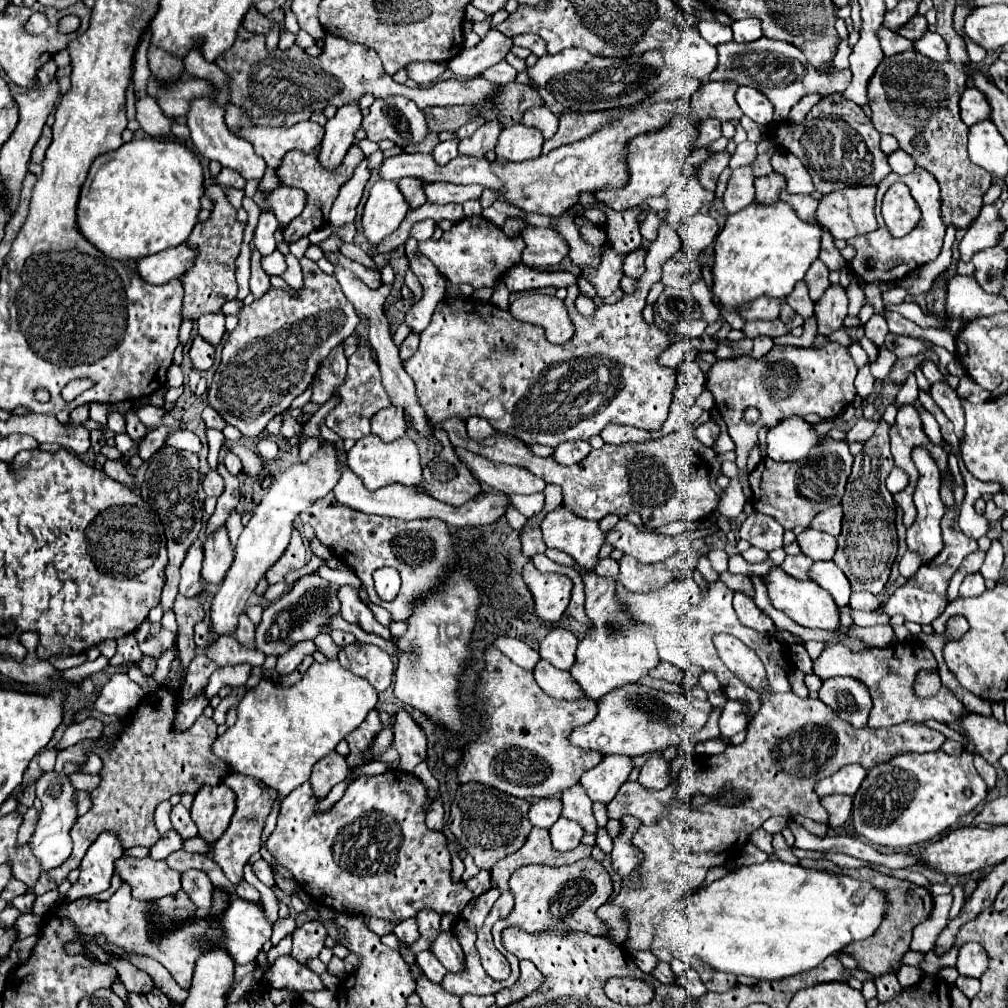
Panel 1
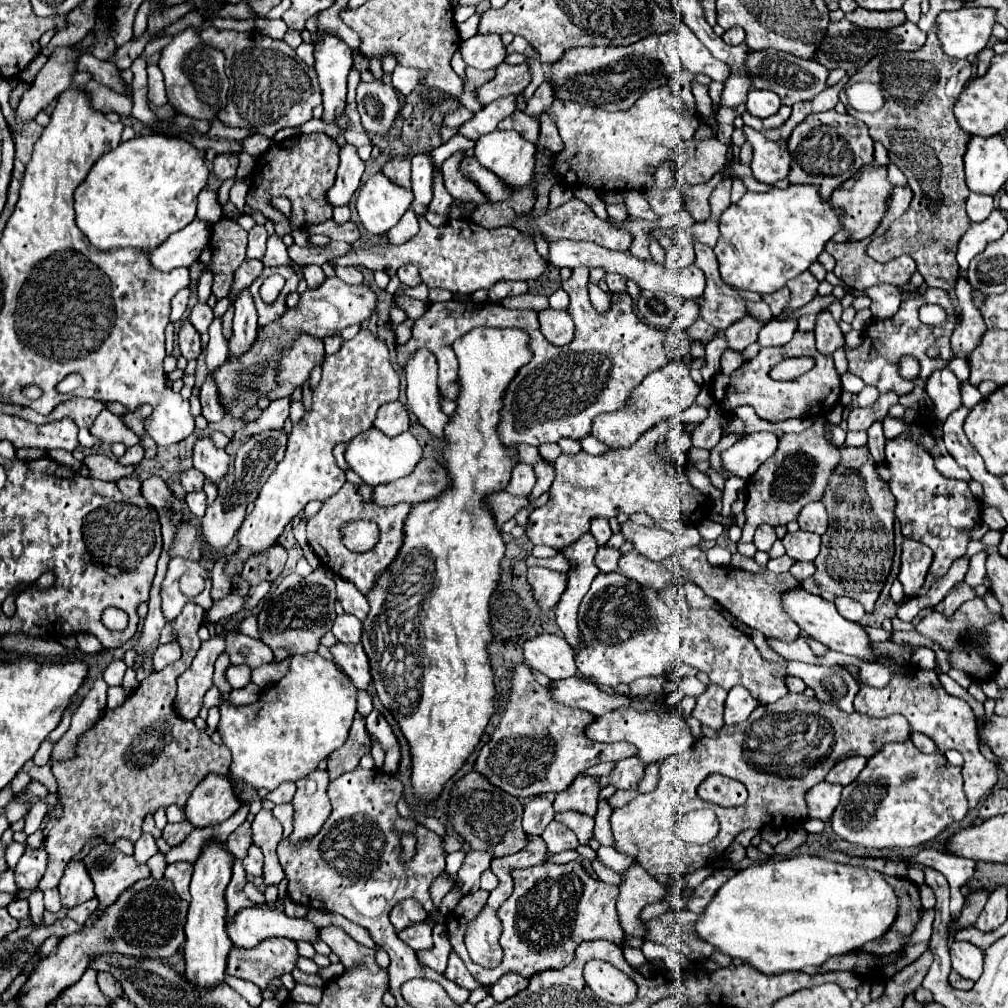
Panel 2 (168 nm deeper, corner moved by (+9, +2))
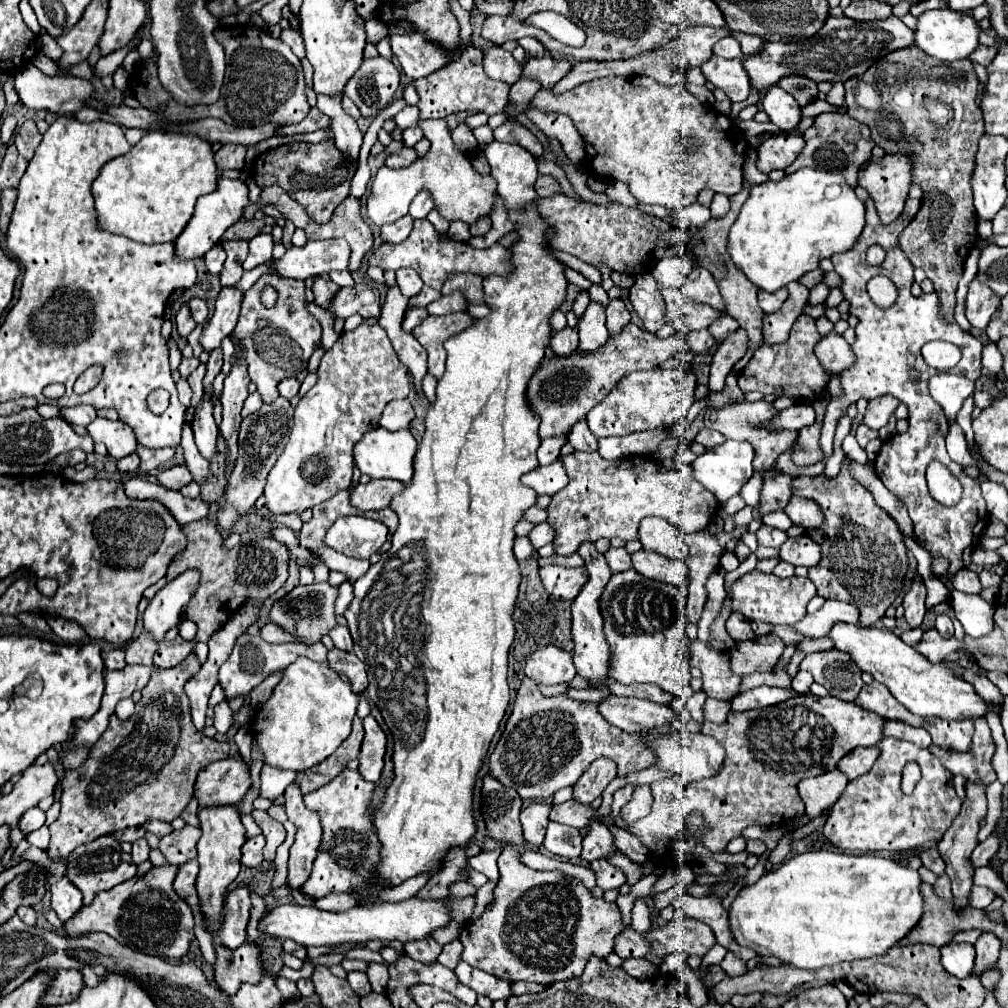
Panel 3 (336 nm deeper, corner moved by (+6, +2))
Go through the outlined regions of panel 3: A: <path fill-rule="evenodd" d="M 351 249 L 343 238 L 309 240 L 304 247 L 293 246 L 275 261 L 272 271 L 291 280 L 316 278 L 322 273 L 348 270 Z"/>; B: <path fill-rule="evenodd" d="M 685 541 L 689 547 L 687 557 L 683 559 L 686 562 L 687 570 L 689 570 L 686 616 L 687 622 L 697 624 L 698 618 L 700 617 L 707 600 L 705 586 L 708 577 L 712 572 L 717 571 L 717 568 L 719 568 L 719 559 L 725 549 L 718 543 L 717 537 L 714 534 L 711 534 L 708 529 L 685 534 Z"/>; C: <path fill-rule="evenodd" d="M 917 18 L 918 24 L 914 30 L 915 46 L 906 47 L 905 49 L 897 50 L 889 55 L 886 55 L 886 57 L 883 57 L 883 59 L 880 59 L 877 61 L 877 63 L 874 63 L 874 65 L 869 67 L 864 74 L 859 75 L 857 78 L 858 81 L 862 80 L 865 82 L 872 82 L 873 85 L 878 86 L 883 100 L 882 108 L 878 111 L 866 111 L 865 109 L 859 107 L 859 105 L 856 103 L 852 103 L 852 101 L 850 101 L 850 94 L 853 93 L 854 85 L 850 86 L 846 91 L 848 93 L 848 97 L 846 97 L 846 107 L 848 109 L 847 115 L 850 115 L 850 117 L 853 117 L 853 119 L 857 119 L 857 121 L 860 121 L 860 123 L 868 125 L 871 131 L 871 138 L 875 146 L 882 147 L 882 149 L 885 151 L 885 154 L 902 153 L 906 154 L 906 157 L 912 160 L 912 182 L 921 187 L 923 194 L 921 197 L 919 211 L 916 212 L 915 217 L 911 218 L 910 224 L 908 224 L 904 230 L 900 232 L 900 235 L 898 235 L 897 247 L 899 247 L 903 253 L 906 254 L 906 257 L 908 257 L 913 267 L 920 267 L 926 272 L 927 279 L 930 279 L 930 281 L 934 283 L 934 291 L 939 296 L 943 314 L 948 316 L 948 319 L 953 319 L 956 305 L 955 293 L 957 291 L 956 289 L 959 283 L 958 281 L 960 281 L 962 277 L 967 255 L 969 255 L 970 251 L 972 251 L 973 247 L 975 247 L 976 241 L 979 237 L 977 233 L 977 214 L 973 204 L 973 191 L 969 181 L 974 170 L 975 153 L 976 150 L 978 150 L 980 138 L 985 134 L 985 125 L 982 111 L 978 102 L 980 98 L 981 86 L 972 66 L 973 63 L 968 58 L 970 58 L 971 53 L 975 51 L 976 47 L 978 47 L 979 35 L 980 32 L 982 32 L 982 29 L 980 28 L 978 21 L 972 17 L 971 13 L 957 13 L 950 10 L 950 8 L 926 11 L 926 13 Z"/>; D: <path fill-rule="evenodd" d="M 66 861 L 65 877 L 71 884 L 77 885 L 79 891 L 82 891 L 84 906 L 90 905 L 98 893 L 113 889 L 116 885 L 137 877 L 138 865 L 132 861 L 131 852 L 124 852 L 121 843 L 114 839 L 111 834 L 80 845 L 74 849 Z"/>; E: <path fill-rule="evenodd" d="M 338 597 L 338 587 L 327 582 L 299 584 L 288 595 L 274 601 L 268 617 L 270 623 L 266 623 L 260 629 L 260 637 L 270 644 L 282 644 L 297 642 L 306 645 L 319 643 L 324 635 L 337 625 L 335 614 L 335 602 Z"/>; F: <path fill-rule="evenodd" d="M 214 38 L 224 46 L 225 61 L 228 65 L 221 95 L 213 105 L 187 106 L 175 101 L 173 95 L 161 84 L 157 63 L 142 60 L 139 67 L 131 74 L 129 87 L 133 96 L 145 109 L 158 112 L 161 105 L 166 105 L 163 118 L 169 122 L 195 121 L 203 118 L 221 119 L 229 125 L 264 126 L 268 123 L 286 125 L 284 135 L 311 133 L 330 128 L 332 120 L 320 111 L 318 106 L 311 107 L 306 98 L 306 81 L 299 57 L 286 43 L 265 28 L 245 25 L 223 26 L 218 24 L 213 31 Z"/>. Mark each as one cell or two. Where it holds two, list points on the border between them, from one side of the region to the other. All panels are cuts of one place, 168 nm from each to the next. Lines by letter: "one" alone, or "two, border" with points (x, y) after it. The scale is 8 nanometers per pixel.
A: one
B: one
C: two, border (915, 46), (928, 55), (940, 60), (954, 61), (967, 59)
D: one
E: two, border (270, 622), (283, 628), (295, 641)
F: two, border (311, 107), (306, 116), (298, 123), (286, 125)

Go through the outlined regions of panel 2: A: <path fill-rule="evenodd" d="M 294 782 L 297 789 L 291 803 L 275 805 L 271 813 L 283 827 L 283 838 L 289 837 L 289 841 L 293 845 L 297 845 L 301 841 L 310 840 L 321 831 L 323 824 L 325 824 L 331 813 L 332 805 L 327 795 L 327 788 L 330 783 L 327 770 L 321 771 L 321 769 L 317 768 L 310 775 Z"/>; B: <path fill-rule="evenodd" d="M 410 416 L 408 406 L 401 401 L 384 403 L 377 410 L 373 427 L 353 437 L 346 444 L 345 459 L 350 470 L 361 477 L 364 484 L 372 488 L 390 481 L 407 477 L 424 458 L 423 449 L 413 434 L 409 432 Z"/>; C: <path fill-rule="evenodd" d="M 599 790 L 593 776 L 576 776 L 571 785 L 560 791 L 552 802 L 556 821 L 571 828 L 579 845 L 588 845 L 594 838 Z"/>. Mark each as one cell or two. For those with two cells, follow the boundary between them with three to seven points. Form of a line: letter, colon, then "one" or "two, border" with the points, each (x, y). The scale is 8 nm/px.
A: two, border (290, 803), (294, 810), (292, 813), (292, 829), (288, 836)
B: two, border (373, 427), (378, 428), (388, 436), (394, 436), (405, 430), (408, 431)
C: two, border (556, 814), (576, 811), (593, 818)

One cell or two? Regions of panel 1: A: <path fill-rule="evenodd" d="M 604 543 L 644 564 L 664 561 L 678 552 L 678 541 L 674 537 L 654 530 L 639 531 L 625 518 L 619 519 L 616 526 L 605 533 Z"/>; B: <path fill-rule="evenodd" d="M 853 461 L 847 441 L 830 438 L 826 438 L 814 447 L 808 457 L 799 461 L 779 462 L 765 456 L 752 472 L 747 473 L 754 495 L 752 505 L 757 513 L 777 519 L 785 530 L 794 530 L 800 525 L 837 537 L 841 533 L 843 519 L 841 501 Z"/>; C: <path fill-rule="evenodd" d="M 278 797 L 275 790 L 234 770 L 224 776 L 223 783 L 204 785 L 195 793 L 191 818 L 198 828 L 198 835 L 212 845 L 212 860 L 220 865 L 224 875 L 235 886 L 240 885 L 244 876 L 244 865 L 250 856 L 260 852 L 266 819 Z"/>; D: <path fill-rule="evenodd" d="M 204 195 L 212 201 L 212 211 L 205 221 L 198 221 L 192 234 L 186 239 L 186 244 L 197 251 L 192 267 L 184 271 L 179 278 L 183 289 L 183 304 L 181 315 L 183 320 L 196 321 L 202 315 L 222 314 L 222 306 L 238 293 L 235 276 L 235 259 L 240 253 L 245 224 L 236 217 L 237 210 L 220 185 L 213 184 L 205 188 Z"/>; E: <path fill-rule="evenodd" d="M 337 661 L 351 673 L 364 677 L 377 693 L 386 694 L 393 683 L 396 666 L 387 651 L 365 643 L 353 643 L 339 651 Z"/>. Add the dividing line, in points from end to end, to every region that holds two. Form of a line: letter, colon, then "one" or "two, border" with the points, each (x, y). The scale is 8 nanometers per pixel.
A: one
B: two, border (840, 505), (832, 505), (822, 510), (809, 523), (810, 527)
C: two, border (223, 782), (234, 794), (235, 808), (225, 830), (212, 845)
D: one
E: one

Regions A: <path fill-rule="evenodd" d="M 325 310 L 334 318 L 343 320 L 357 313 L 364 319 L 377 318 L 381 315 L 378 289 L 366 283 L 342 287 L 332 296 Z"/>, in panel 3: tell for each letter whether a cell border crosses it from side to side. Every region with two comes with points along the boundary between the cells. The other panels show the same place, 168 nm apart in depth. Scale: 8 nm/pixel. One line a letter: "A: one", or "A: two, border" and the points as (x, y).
A: one

